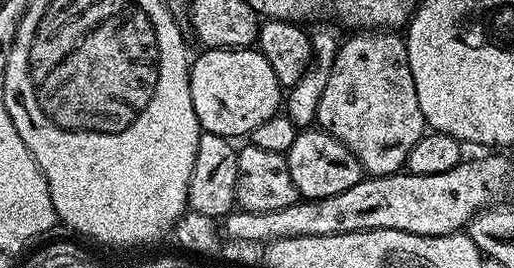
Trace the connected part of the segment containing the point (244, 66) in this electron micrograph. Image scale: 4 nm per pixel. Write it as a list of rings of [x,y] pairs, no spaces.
[[[257,48],[248,49],[206,49],[193,58],[190,67],[190,90],[192,107],[196,107],[196,119],[207,133],[215,133],[231,139],[245,138],[260,123],[272,119],[284,101],[284,89],[279,85],[268,59]]]

